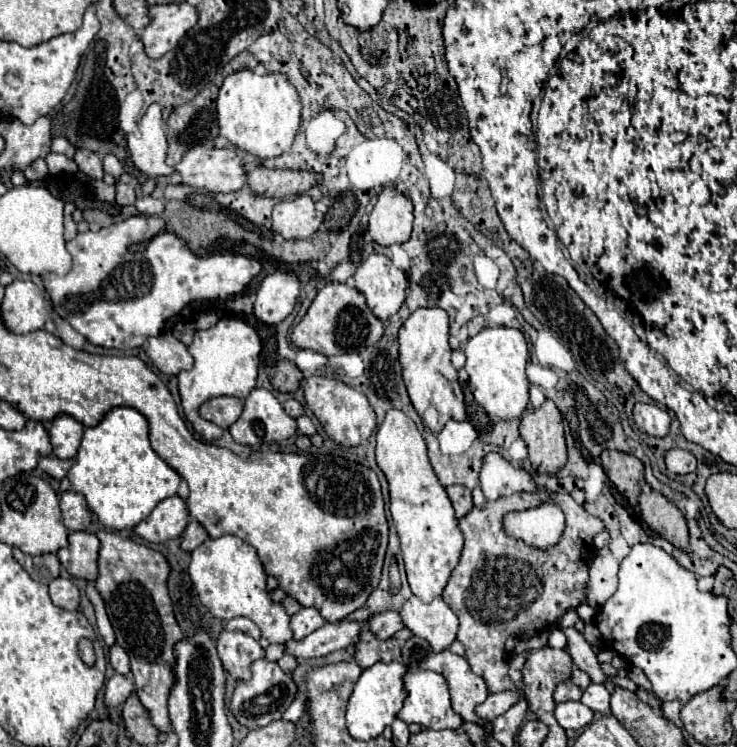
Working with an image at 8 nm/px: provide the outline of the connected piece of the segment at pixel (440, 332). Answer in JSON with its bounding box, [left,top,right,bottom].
[399,308,465,434]

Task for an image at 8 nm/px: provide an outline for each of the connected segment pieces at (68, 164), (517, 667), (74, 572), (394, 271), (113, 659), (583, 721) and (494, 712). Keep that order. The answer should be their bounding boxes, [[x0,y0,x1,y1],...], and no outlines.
[[45,152,77,174],[509,652,529,684],[57,532,99,582],[353,254,409,322],[109,644,131,676],[555,702,593,730],[475,690,523,722]]

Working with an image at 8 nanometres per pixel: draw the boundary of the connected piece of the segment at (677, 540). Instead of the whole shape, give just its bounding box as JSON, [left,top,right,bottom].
[639,490,689,552]

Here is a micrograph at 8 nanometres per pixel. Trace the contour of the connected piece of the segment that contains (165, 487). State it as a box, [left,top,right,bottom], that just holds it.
[69,408,181,530]

